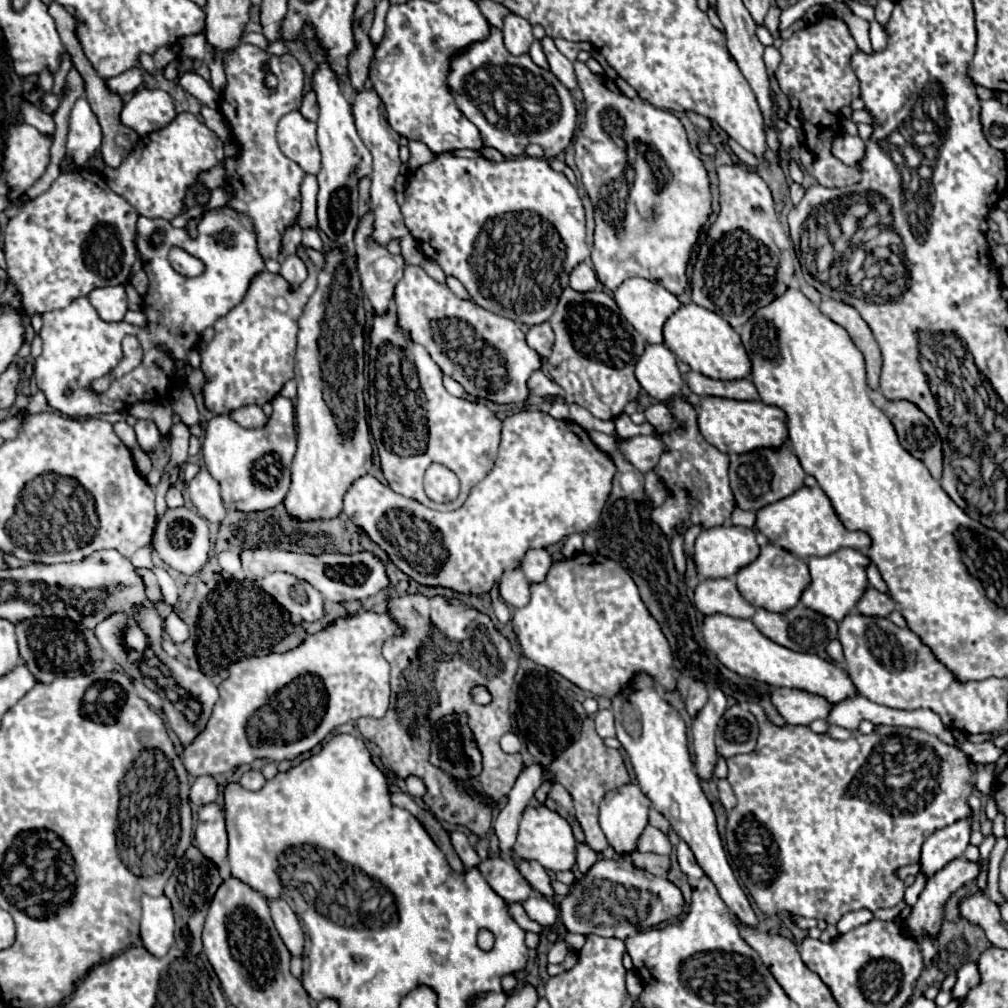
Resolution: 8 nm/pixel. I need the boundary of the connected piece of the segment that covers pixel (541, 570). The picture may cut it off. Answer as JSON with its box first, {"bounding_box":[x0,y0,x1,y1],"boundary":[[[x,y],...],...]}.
{"bounding_box":[521,548,551,582],"boundary":[[[531,548],[525,552],[521,568],[529,582],[541,582],[551,566],[551,554],[545,548]]]}

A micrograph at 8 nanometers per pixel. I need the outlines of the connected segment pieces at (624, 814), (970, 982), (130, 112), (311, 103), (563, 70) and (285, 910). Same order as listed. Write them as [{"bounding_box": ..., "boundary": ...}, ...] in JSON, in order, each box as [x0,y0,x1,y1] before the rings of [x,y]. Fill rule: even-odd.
[{"bounding_box":[599,784,647,856],"boundary":[[[625,784],[603,796],[599,806],[599,824],[619,856],[635,850],[635,842],[647,826],[647,796],[637,784]]]},{"bounding_box":[953,962,981,998],"boundary":[[[975,962],[965,964],[959,972],[957,972],[957,984],[953,986],[953,998],[963,998],[969,990],[973,990],[977,984],[981,982],[981,974],[979,974],[979,966]]]},{"bounding_box":[121,90,175,136],"boundary":[[[137,90],[121,112],[121,122],[133,128],[139,136],[161,130],[175,118],[173,98],[163,90]]]},{"bounding_box":[299,92,319,122],"boundary":[[[307,92],[307,94],[305,94],[303,104],[301,104],[299,112],[303,114],[303,118],[313,120],[313,122],[315,122],[315,118],[317,118],[317,114],[319,114],[319,108],[315,106],[315,94],[311,94],[311,92]]]},{"bounding_box":[539,36,577,90],"boundary":[[[549,36],[541,38],[539,42],[541,42],[541,48],[543,48],[543,52],[545,52],[547,60],[549,60],[551,72],[553,72],[553,74],[555,74],[555,76],[557,76],[569,90],[573,90],[573,88],[577,86],[575,72],[573,72],[573,64],[571,64],[571,62],[557,50],[555,42],[553,42]]]},{"bounding_box":[265,898,305,956],"boundary":[[[265,898],[271,910],[271,918],[275,922],[275,928],[279,936],[283,938],[285,946],[293,956],[301,956],[305,934],[301,930],[301,924],[297,920],[297,914],[291,910],[291,906],[283,898]]]}]

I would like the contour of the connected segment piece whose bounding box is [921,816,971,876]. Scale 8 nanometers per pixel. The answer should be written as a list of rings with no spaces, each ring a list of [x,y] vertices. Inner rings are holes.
[[[971,816],[933,832],[921,848],[921,872],[935,874],[947,862],[961,858],[971,836]]]

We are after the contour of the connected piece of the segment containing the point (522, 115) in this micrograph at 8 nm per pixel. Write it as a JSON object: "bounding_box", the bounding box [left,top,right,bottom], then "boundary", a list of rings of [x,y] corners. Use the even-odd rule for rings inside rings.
{"bounding_box":[447,26,577,158],"boundary":[[[489,26],[489,36],[485,40],[473,42],[467,48],[461,48],[453,54],[453,58],[449,60],[447,86],[455,96],[457,108],[465,114],[469,122],[473,122],[479,128],[481,140],[507,158],[525,154],[529,142],[537,142],[547,158],[557,156],[571,144],[577,122],[577,110],[571,92],[551,72],[539,68],[529,54],[513,56],[503,44],[503,32],[495,26]]]}

